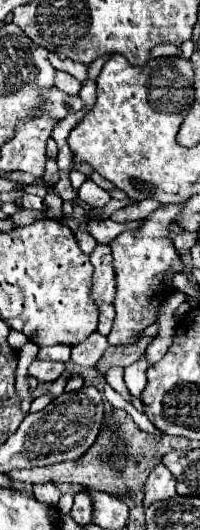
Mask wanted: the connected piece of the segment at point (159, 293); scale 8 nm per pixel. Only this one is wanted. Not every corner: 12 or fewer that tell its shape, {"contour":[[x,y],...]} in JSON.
{"contour":[[184,204],[112,240],[116,318],[108,342],[136,344],[184,262],[168,238]]}

